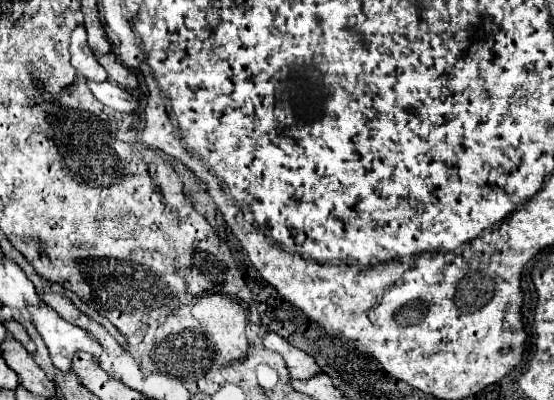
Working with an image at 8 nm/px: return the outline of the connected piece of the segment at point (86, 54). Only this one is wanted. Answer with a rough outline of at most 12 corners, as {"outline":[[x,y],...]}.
{"outline":[[83,25],[71,33],[71,65],[93,81],[107,81],[87,45]]}

